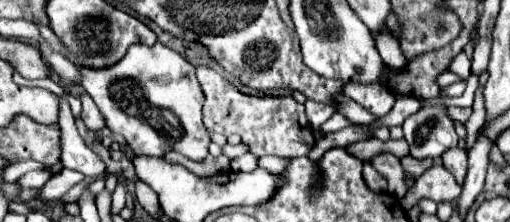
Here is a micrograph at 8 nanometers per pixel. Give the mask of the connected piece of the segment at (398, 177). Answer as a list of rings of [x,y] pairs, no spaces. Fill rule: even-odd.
[[[379,154],[371,160],[373,168],[377,172],[381,172],[387,182],[389,182],[389,194],[395,196],[397,200],[401,200],[407,192],[407,184],[405,184],[405,174],[401,170],[401,164],[399,164],[399,158],[395,158],[393,154]]]

